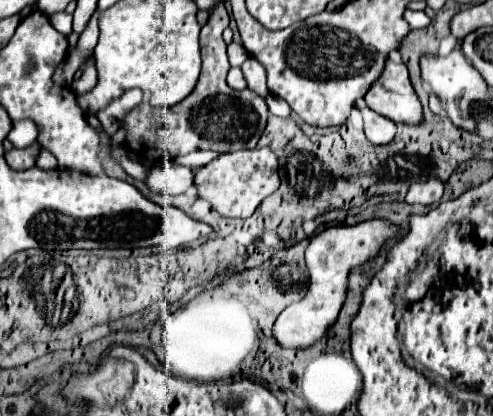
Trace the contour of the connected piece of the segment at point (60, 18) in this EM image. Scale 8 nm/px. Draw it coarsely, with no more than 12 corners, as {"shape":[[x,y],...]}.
{"shape":[[56,13],[50,17],[62,35],[72,33],[72,15]]}

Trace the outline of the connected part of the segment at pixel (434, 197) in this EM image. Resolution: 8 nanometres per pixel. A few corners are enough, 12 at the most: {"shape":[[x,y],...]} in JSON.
{"shape":[[430,177],[408,189],[406,203],[434,205],[444,185]]}

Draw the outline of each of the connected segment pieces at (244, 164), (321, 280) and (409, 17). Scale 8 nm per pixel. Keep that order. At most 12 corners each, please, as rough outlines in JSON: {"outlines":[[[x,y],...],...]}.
{"outlines":[[[270,147],[224,153],[194,173],[224,217],[246,219],[280,187]],[[386,219],[328,227],[310,239],[308,295],[272,335],[308,349],[328,335],[348,275],[378,257],[400,227]],[[406,9],[404,19],[412,29],[426,27],[430,17],[424,11]]]}

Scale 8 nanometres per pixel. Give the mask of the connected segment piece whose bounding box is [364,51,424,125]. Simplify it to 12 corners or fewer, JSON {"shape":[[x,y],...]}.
{"shape":[[398,51],[364,101],[394,123],[420,125],[420,99]]}

